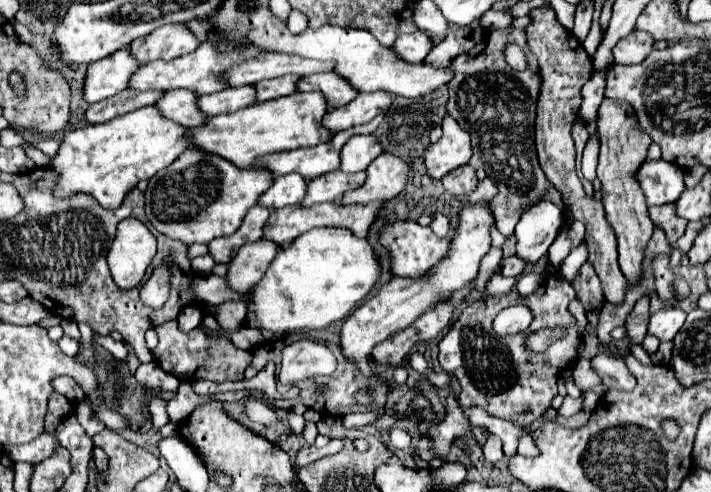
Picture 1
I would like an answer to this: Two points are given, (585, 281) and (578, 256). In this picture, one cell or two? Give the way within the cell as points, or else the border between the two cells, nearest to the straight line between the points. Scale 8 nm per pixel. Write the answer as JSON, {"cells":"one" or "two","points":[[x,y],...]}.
{"cells":"two","points":[[571,283],[576,279],[576,276],[578,275],[578,272],[580,271],[582,264],[585,264],[587,261]]}

